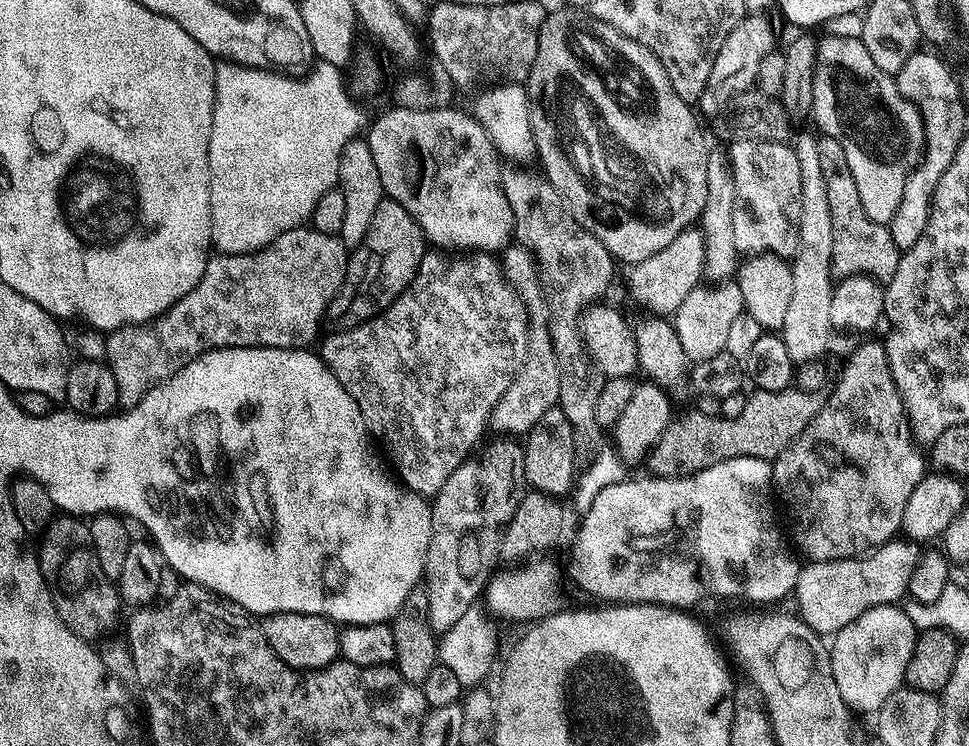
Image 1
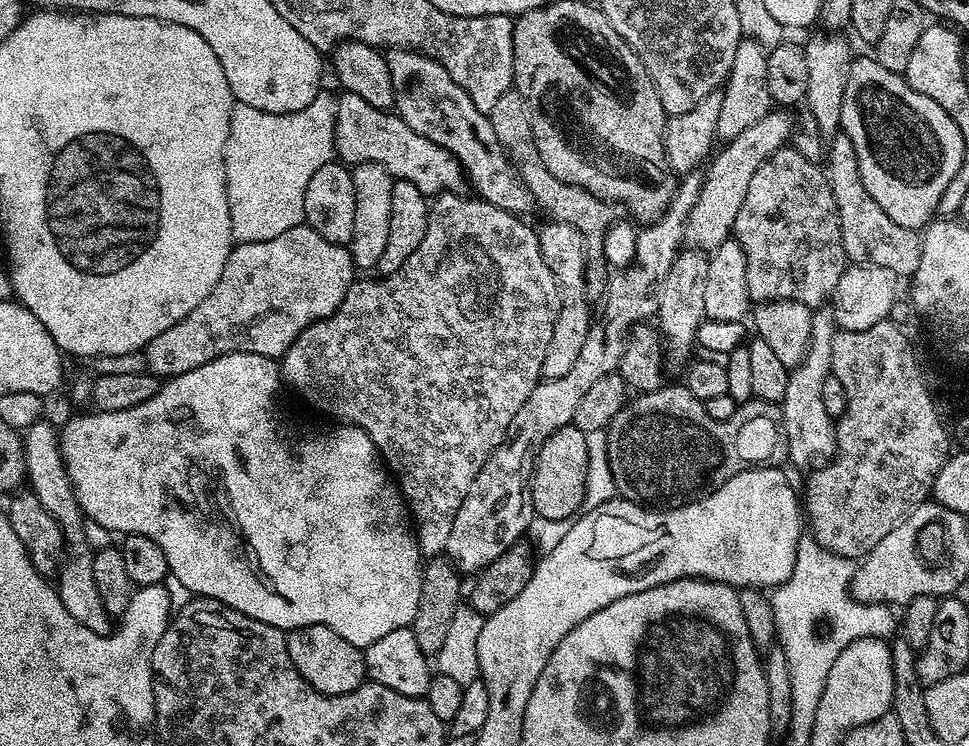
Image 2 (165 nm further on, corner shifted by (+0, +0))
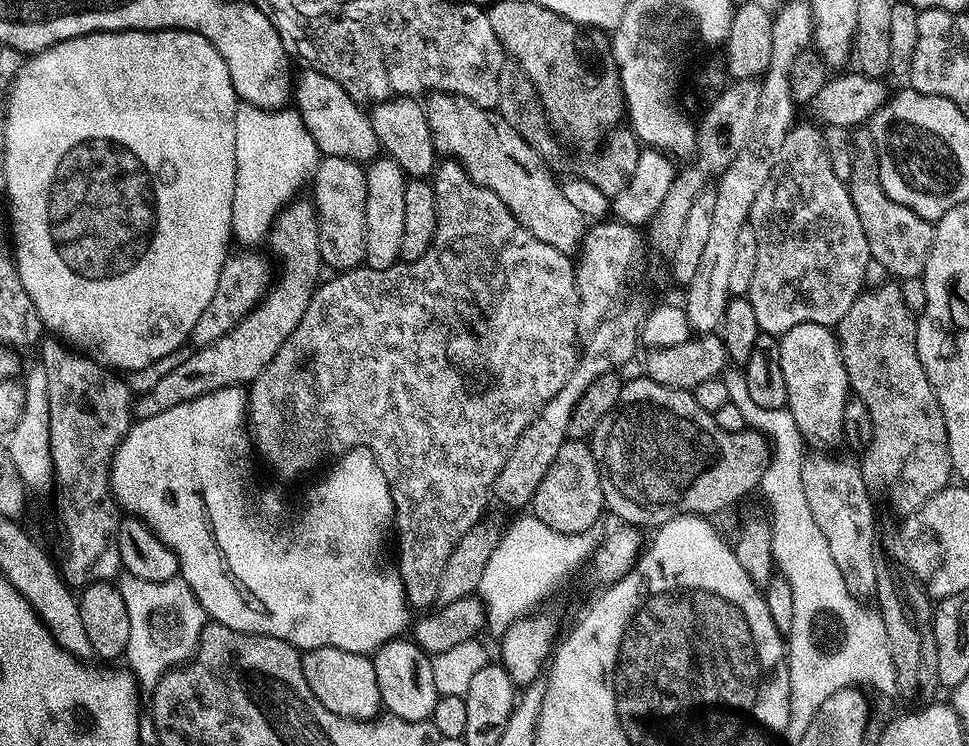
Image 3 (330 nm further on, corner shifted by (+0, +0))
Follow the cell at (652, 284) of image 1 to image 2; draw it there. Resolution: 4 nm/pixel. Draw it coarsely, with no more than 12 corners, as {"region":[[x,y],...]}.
{"region":[[767,112],[711,157],[684,224],[693,249],[729,239],[754,170],[789,143]]}

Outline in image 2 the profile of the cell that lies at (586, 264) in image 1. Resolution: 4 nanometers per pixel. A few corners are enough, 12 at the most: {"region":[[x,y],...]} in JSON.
{"region":[[510,90],[488,121],[548,218],[584,235],[586,288],[603,293],[617,209],[546,170],[528,99]]}

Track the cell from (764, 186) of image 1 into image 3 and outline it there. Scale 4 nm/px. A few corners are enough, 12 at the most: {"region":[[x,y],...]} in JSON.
{"region":[[815,123],[747,227],[761,333],[829,326],[873,260]]}

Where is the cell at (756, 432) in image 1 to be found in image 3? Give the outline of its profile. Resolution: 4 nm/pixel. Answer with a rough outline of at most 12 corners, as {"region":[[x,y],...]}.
{"region":[[624,380],[598,452],[628,526],[711,517],[755,493],[761,432],[691,391]]}

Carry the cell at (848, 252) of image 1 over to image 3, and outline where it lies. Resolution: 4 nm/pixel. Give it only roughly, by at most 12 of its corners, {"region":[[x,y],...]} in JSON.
{"region":[[867,127],[852,132],[846,183],[872,259],[923,277],[933,221],[894,202]]}

